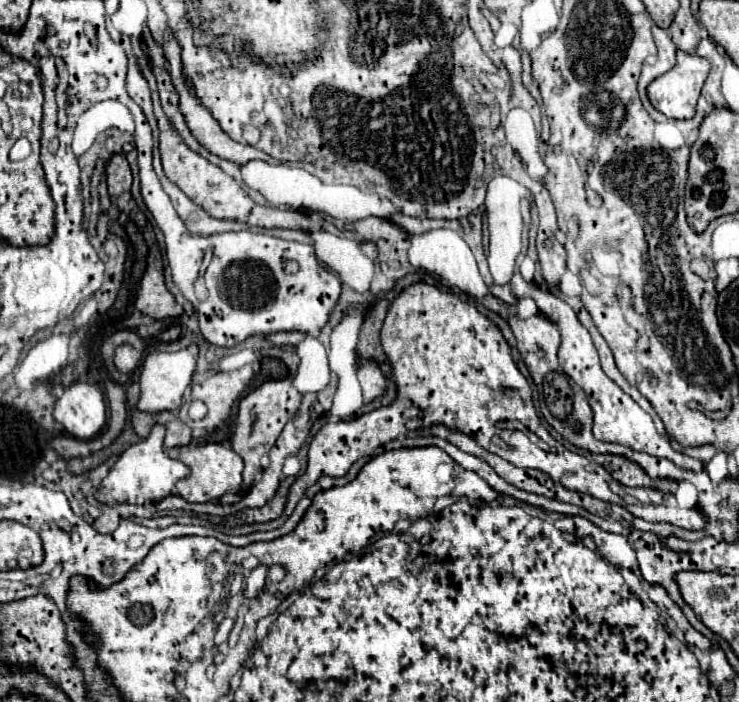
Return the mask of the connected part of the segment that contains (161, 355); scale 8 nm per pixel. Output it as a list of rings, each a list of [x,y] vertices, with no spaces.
[[[190,344],[178,352],[150,352],[144,356],[140,368],[140,400],[138,408],[142,412],[162,412],[162,410],[178,410],[184,398],[184,392],[192,380],[198,358],[198,346]]]

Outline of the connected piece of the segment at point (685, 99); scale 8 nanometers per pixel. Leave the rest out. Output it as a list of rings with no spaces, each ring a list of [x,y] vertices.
[[[678,50],[676,54],[678,62],[672,70],[668,70],[666,74],[658,76],[654,82],[648,84],[646,92],[648,92],[648,98],[652,102],[652,106],[662,112],[664,116],[668,118],[678,118],[678,120],[686,120],[686,118],[692,118],[694,116],[694,110],[696,110],[696,100],[700,96],[700,90],[702,90],[702,84],[710,72],[710,62],[706,58],[700,58],[696,54],[686,54],[682,50]]]

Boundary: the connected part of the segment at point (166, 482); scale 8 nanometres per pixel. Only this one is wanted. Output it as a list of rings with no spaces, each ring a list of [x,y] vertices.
[[[156,424],[150,434],[126,448],[118,462],[110,468],[110,474],[102,480],[98,494],[110,494],[118,502],[130,502],[130,504],[146,504],[146,502],[158,502],[174,492],[174,484],[180,478],[186,478],[190,474],[188,466],[184,466],[180,460],[172,460],[162,450],[164,440],[164,426]]]

